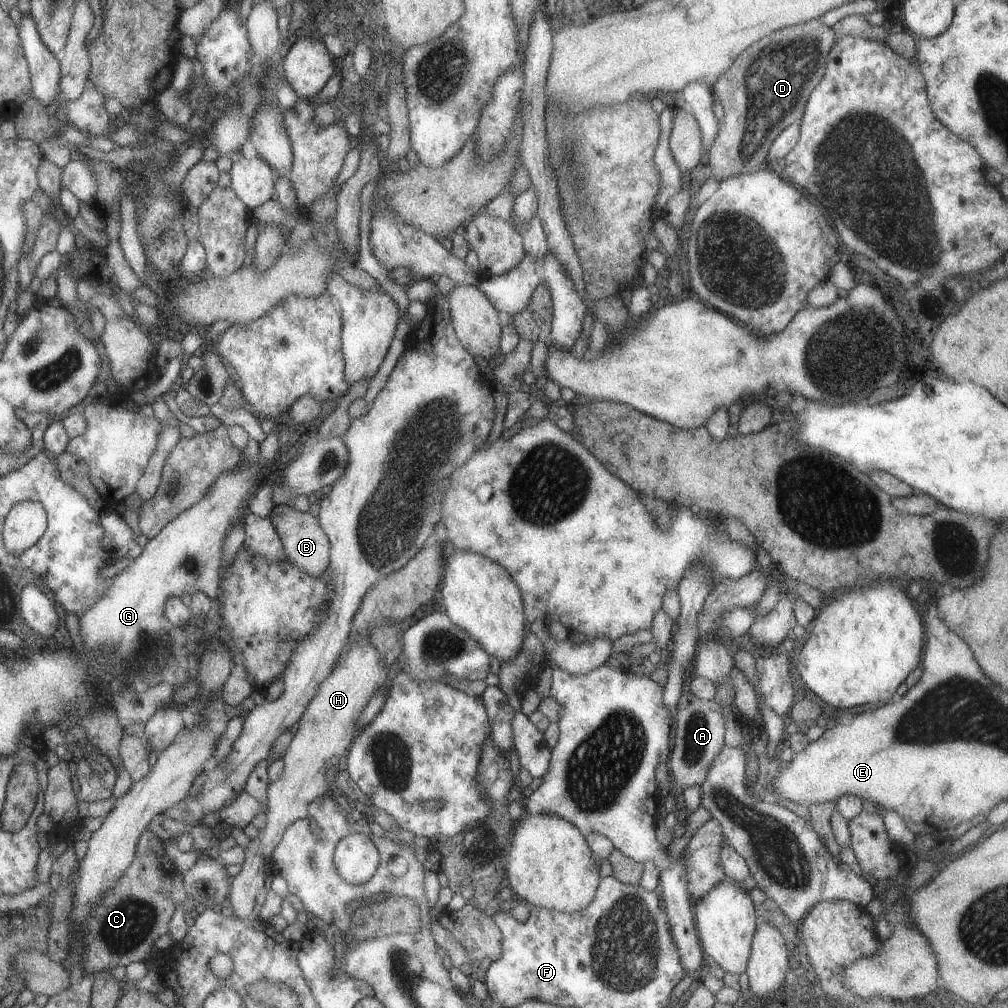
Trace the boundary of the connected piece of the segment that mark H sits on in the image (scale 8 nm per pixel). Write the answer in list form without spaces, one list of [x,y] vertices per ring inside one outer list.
[[[347,636],[335,660],[335,666],[331,668],[331,674],[317,686],[315,696],[309,700],[299,718],[293,739],[281,754],[281,775],[273,782],[268,782],[265,826],[261,830],[257,829],[257,836],[249,840],[244,850],[241,871],[230,880],[226,903],[231,907],[232,916],[245,920],[259,919],[259,910],[265,901],[265,868],[269,865],[273,848],[279,844],[289,824],[307,816],[307,806],[317,796],[329,794],[325,772],[329,766],[342,764],[357,734],[357,717],[373,693],[385,685],[387,671],[387,666],[383,664],[383,660],[379,660],[379,654],[369,638],[351,642]]]

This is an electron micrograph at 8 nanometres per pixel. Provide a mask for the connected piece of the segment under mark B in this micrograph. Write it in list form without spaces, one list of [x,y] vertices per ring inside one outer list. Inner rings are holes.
[[[287,505],[274,506],[268,516],[271,524],[275,526],[275,532],[283,544],[285,557],[299,570],[303,570],[307,576],[317,578],[321,572],[325,572],[329,563],[329,540],[318,524],[318,518],[314,518],[307,511],[297,512]]]

